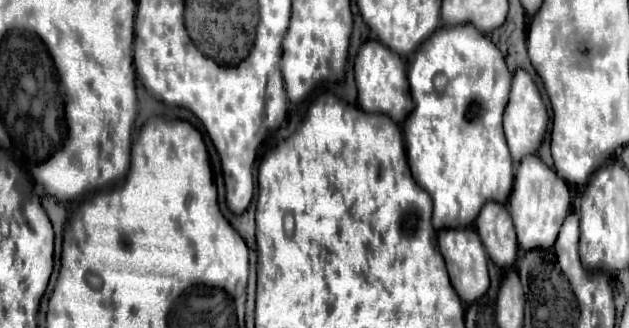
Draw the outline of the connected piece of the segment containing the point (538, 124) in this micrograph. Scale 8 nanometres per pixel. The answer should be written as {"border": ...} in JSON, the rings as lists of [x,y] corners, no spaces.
{"border":[[[517,68],[515,74],[513,74],[511,94],[509,94],[505,114],[503,114],[503,130],[505,130],[509,152],[511,152],[511,158],[513,158],[515,164],[519,162],[519,158],[537,152],[537,148],[543,140],[543,134],[547,130],[547,108],[541,100],[541,92],[523,68]]]}

